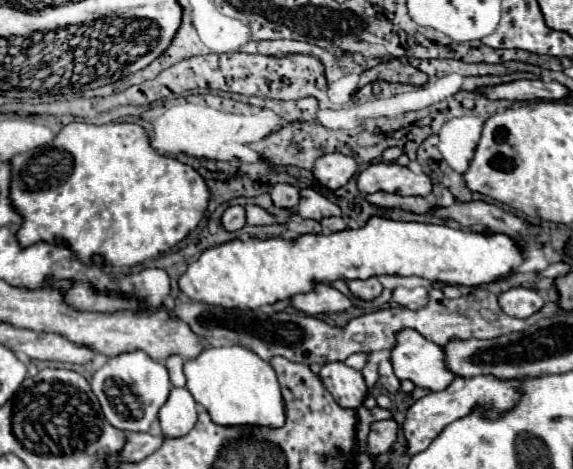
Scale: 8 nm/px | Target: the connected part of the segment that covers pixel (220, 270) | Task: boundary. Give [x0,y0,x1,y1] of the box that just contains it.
[178,217,522,309]

